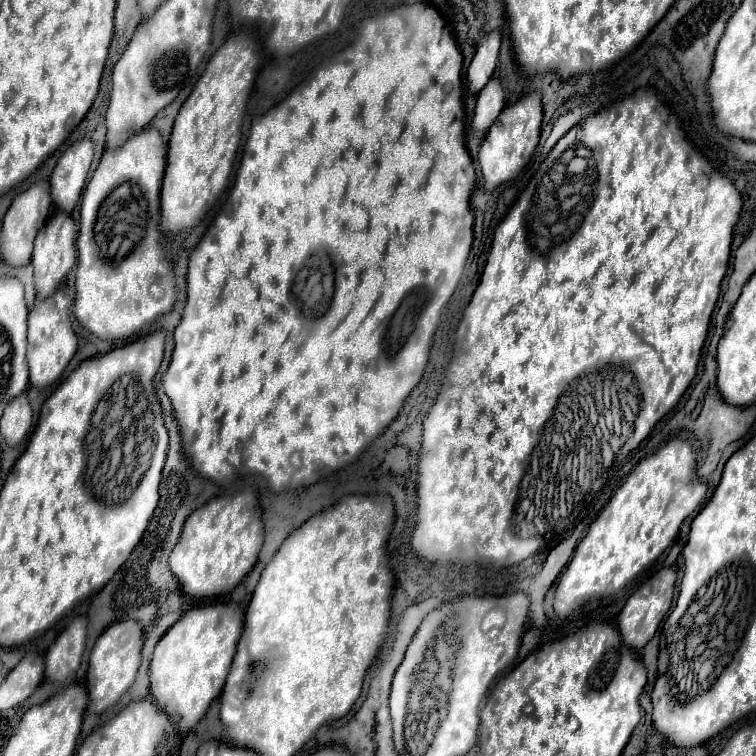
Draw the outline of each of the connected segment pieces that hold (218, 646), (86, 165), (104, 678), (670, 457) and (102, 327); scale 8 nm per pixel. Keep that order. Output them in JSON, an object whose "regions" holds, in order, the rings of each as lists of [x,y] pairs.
{"regions":[[[[206,605],[186,611],[158,641],[150,663],[150,693],[156,705],[172,717],[180,733],[192,731],[210,703],[222,693],[236,643],[242,635],[244,611],[236,605]]],[[[88,137],[72,143],[62,153],[62,157],[58,159],[52,171],[52,177],[50,177],[52,201],[58,209],[66,213],[74,211],[82,195],[82,189],[90,171],[90,163],[92,163],[92,147],[94,145]]],[[[128,619],[110,625],[96,641],[90,653],[90,667],[88,667],[88,713],[102,713],[104,709],[112,707],[134,683],[136,671],[140,667],[140,649],[144,643],[142,625]]],[[[672,439],[642,459],[578,543],[556,587],[556,615],[564,619],[590,599],[602,599],[622,591],[666,551],[678,535],[682,521],[702,505],[704,495],[706,485],[696,479],[694,453],[686,441]]],[[[144,129],[132,135],[124,147],[104,151],[94,171],[80,207],[78,233],[78,267],[76,267],[76,301],[74,315],[82,327],[106,341],[132,337],[144,325],[168,313],[176,301],[176,279],[170,263],[162,253],[160,231],[160,179],[164,177],[166,145],[156,129]]]]}

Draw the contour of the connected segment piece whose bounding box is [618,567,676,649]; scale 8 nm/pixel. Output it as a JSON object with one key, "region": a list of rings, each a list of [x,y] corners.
{"region":[[[672,567],[662,569],[626,601],[624,609],[618,615],[618,629],[620,629],[620,635],[622,635],[624,643],[628,643],[628,647],[642,649],[654,637],[654,633],[658,631],[662,619],[668,615],[668,611],[672,607],[674,583],[676,583],[676,571]]]}

